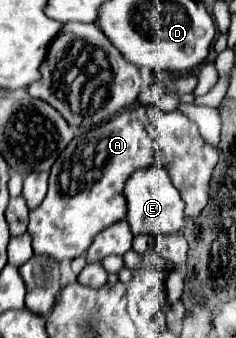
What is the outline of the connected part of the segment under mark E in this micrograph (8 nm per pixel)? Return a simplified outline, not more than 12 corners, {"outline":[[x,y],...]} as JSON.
{"outline":[[163,167],[125,183],[135,235],[183,231],[183,201]]}

